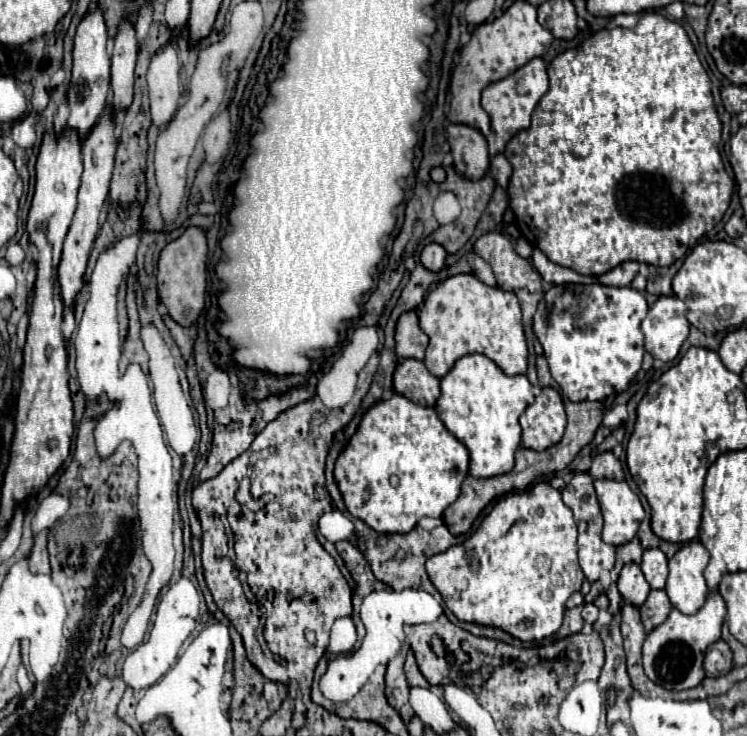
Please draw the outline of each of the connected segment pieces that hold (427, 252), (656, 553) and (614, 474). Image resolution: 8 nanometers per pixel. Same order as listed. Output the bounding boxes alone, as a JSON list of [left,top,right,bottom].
[[421,243,447,271],[641,549,667,589],[589,451,623,479]]

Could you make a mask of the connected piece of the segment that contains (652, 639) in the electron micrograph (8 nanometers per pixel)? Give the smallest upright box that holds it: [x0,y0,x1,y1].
[643,597,725,691]

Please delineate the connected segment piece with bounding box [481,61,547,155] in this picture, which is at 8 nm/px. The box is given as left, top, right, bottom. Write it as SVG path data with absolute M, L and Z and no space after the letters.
M533 61L523 65L521 69L517 69L515 73L507 75L501 81L495 81L491 85L487 85L483 89L481 95L481 105L487 111L487 115L491 117L491 133L487 135L487 143L489 143L489 153L503 153L505 145L509 139L513 139L519 131L529 129L531 125L531 113L537 105L537 101L541 99L541 95L547 89L547 73L545 67L537 67L537 71L533 69Z

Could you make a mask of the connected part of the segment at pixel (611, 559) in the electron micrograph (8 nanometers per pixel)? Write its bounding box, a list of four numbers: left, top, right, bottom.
[561,473,615,583]

